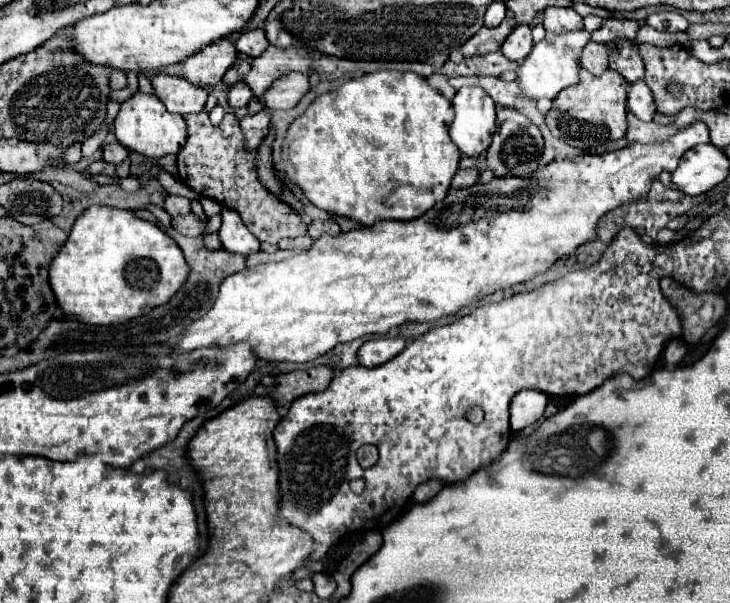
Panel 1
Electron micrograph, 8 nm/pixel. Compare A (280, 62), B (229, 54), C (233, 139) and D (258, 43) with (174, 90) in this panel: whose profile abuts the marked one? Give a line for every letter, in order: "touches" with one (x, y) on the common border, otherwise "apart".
A: apart
B: touches (193, 82)
C: touches (194, 112)
D: apart

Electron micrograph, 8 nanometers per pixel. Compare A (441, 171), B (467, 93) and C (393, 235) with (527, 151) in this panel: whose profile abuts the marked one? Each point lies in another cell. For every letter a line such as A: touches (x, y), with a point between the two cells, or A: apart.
A: apart
B: touches (495, 129)
C: touches (516, 175)

